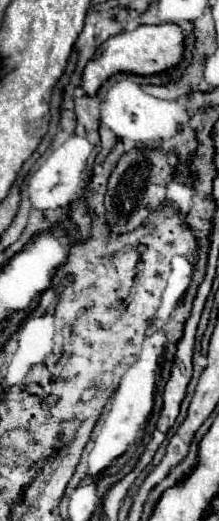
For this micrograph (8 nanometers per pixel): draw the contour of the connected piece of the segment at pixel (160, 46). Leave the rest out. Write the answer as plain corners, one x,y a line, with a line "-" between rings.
173,23
139,25
137,29
113,35
103,45
99,45
99,49
95,51
95,57
83,67
81,89
89,97
93,97
101,87
101,83
107,81
107,77
111,77
113,73
127,71
127,73
151,75
151,73
167,71
181,61
181,53
183,53
183,29
179,25
173,25

